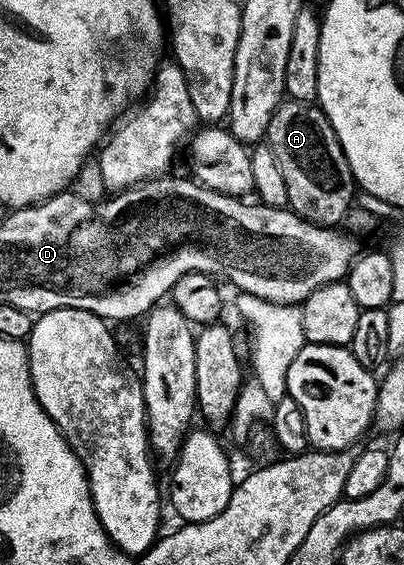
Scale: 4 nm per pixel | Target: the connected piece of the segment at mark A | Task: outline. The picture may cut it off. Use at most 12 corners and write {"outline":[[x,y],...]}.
{"outline":[[284,99],[265,140],[291,211],[342,225],[355,175],[323,109]]}

